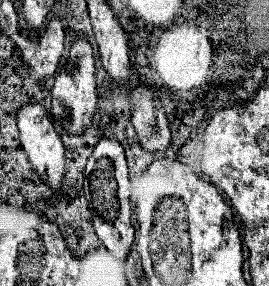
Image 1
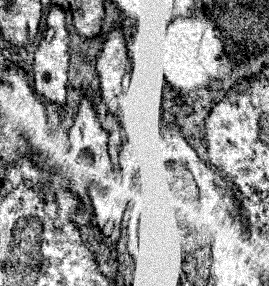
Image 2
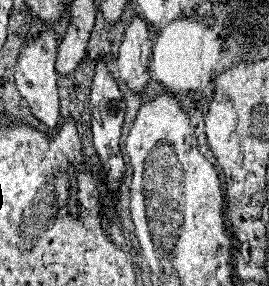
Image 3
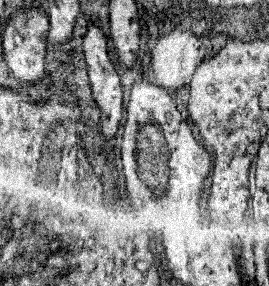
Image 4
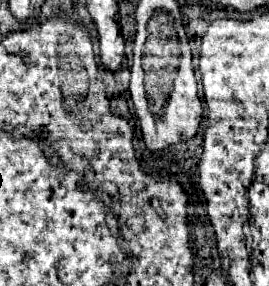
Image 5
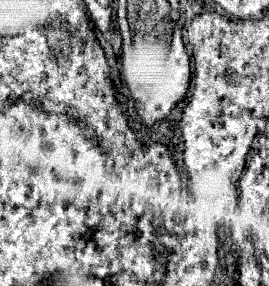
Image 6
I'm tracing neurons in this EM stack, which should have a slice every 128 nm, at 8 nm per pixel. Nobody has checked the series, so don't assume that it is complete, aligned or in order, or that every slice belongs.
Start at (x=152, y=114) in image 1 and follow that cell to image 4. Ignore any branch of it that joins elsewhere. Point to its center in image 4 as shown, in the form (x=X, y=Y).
(x=125, y=22)

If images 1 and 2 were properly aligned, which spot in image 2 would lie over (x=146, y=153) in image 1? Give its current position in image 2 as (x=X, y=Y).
(x=127, y=154)

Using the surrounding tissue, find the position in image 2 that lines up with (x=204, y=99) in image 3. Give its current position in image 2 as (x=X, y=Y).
(x=203, y=94)

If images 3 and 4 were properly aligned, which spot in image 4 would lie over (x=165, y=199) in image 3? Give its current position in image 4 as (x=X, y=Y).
(x=162, y=200)

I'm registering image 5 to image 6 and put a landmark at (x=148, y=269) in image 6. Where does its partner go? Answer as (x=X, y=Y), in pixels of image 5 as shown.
(x=138, y=270)

